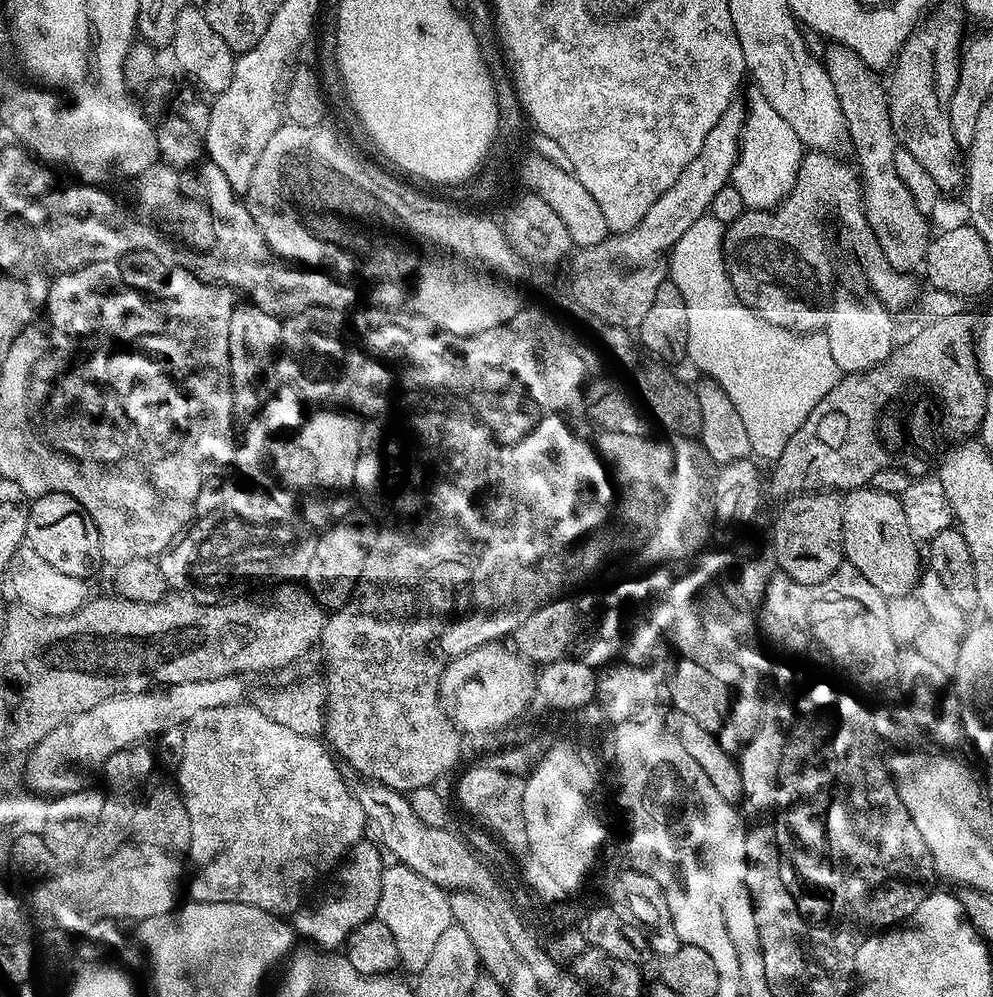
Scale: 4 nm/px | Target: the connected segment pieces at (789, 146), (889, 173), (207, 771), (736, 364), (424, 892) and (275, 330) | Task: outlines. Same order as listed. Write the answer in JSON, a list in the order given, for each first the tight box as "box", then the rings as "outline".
[{"box":[730,95,806,210],"outline":[[[761,95],[753,96],[753,100],[749,99],[746,104],[744,134],[740,137],[740,153],[730,182],[738,194],[742,194],[745,209],[771,210],[790,194],[806,149],[798,134],[790,130],[786,118],[782,118],[782,114],[778,114],[778,110],[774,110],[774,106],[770,106],[770,102],[766,102]]]},{"box":[822,42,930,273],"outline":[[[835,42],[825,47],[822,55],[824,69],[830,74],[830,82],[834,82],[834,94],[838,94],[840,109],[848,127],[848,140],[856,151],[855,167],[858,169],[862,195],[864,197],[864,212],[868,216],[868,228],[876,236],[878,246],[882,246],[882,254],[886,254],[886,262],[899,272],[911,273],[919,269],[927,258],[927,248],[930,241],[928,234],[929,217],[918,210],[914,194],[906,190],[906,182],[898,176],[898,166],[894,166],[894,150],[898,146],[896,131],[892,128],[892,119],[888,109],[888,89],[878,77],[877,69],[871,68],[854,50]]]},{"box":[174,702,366,918],"outline":[[[252,702],[210,706],[210,710],[198,710],[198,714],[194,714],[194,718],[190,718],[183,725],[183,729],[182,758],[174,769],[174,783],[184,799],[186,814],[190,814],[190,846],[186,856],[187,859],[192,859],[192,877],[189,880],[187,877],[186,880],[187,895],[189,892],[192,895],[189,897],[195,902],[238,902],[246,906],[258,906],[258,910],[266,910],[281,918],[291,917],[309,899],[308,891],[332,867],[333,871],[365,835],[366,817],[362,802],[358,802],[358,798],[352,793],[349,781],[344,781],[337,757],[317,737],[297,734],[294,730],[266,718],[266,714],[262,714],[262,710],[258,710]]]},{"box":[668,212,842,462],"outline":[[[707,212],[702,218],[698,218],[670,249],[668,276],[686,302],[686,318],[690,325],[687,359],[692,359],[693,366],[704,372],[700,374],[716,380],[730,396],[746,426],[751,455],[761,461],[774,462],[780,457],[782,450],[786,450],[786,442],[794,438],[794,430],[798,430],[798,426],[806,422],[810,410],[814,410],[814,406],[818,406],[818,402],[822,402],[822,398],[826,398],[826,394],[830,394],[830,390],[838,386],[842,373],[838,362],[834,362],[830,342],[823,331],[791,332],[782,326],[774,326],[736,297],[728,274],[727,260],[724,258],[725,227],[711,213]]]},{"box":[375,862,454,974],"outline":[[[399,862],[389,863],[384,869],[382,894],[378,898],[375,919],[385,924],[390,934],[394,934],[400,963],[405,969],[408,967],[412,974],[419,974],[426,967],[438,937],[445,932],[446,926],[454,923],[448,892]]]},{"box":[228,302,281,417],"outline":[[[240,302],[233,307],[230,314],[230,334],[228,335],[228,353],[230,354],[230,378],[232,379],[232,401],[237,417],[255,417],[264,406],[264,375],[274,368],[274,357],[280,343],[281,321],[266,314],[257,304]]]}]

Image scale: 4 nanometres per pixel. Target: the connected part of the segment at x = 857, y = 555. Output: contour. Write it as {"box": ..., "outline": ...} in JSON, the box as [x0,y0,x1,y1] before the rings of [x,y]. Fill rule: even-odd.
{"box":[842,486,922,598],"outline":[[[865,486],[851,489],[843,497],[843,501],[842,522],[844,523],[845,561],[853,564],[858,570],[858,574],[862,574],[866,578],[866,582],[878,586],[878,590],[886,598],[909,595],[920,581],[922,548],[910,534],[910,526],[906,526],[906,514],[902,514],[900,497],[891,496],[871,486]]]}

